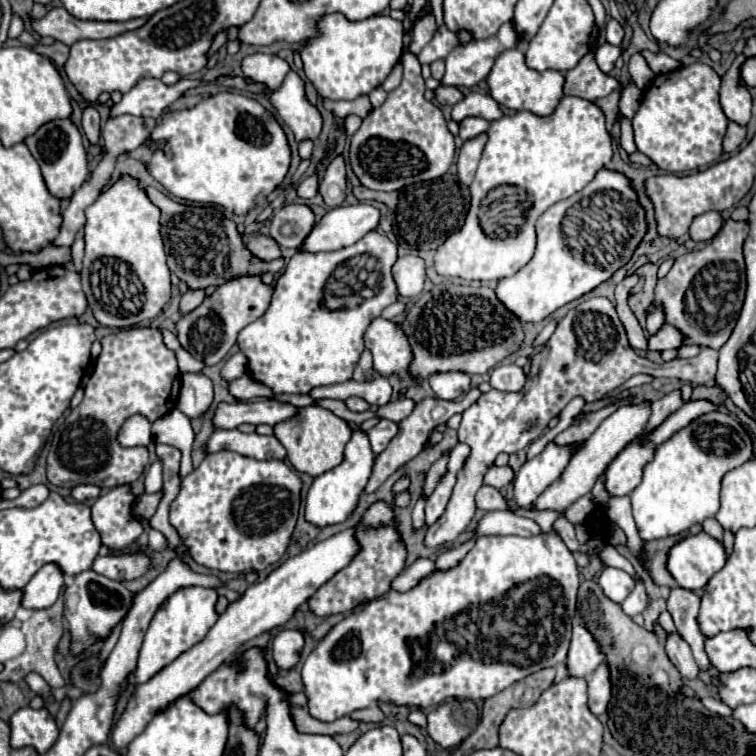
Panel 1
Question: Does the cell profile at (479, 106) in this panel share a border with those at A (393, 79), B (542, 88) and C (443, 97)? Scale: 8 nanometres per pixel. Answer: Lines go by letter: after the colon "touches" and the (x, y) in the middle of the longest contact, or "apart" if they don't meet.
A: apart
B: touches (496, 101)
C: touches (458, 102)

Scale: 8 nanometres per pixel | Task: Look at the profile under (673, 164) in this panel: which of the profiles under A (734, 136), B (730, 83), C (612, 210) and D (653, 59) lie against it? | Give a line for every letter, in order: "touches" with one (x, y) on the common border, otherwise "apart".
A: touches (723, 137)
B: touches (719, 101)
C: apart
D: touches (668, 71)

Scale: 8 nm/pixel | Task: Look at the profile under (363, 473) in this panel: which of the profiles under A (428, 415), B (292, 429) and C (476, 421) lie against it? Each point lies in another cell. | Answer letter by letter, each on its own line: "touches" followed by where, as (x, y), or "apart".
A: touches (370, 474)
B: touches (341, 461)
C: apart

